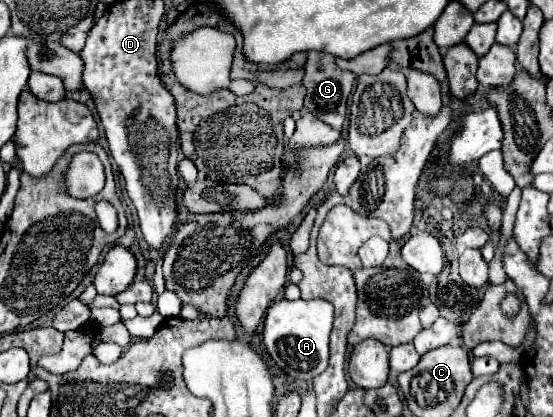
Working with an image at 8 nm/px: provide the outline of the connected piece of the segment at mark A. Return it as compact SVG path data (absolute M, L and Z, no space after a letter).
M323 298L311 300L275 300L265 316L263 342L273 362L289 376L311 382L327 368L329 358L329 334L333 328L333 306Z

